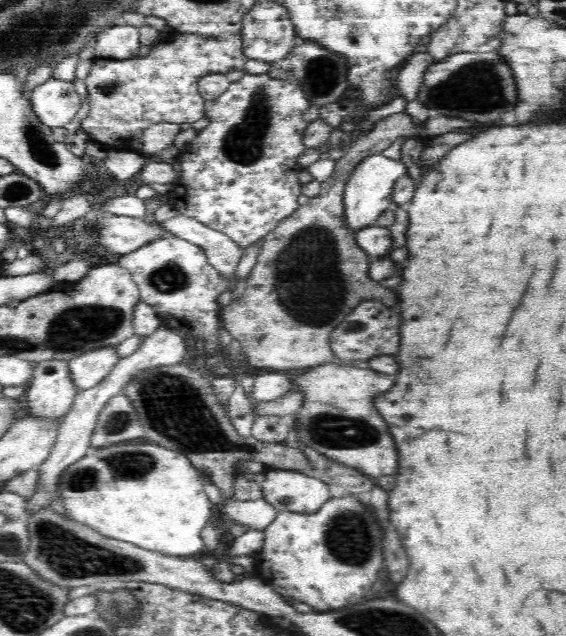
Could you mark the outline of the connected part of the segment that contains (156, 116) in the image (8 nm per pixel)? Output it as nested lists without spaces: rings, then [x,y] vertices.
[[[185,33],[176,34],[169,42],[155,44],[144,57],[125,60],[95,58],[84,80],[90,111],[87,118],[83,119],[81,129],[85,130],[90,140],[109,149],[115,141],[131,141],[141,136],[141,131],[155,124],[195,123],[205,117],[204,104],[207,101],[199,94],[198,80],[207,73],[226,74],[231,69],[243,69],[247,60],[243,53],[241,34],[209,37]]]

